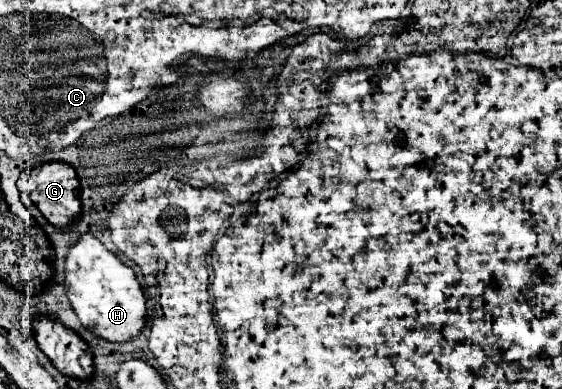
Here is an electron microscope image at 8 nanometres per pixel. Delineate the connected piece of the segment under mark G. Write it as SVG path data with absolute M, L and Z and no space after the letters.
M50 161L34 167L32 171L24 171L18 179L20 193L28 193L30 199L36 203L36 207L42 211L42 215L48 219L48 223L56 227L64 227L72 223L80 215L80 181L76 177L74 167L62 161Z

